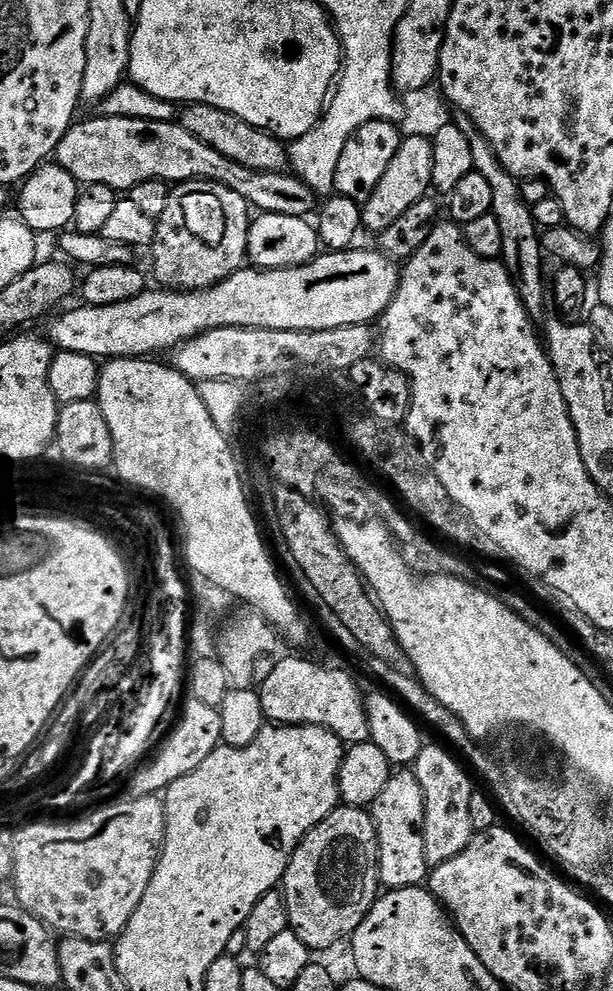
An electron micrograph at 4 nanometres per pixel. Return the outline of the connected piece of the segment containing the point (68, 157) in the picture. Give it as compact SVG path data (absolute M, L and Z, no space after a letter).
M93 116L93 120L81 119L73 123L62 142L58 142L55 163L66 169L81 185L101 184L128 190L128 118Z

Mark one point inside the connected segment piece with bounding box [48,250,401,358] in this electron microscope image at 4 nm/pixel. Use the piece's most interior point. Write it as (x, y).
(339, 288)

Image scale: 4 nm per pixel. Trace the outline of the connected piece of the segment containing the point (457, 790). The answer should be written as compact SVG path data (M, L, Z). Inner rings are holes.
M425 743L420 749L414 765L418 782L424 791L426 818L424 837L426 838L426 858L435 866L462 854L470 846L474 835L472 828L472 780L464 773L464 768L444 748Z

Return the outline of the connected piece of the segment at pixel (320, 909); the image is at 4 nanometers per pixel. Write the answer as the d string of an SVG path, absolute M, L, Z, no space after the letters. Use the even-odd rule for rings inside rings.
M338 806L322 822L318 822L318 826L314 826L306 838L302 838L290 858L282 881L288 927L298 934L298 938L302 938L302 942L306 942L313 953L320 954L323 948L332 948L339 940L347 941L358 930L376 903L381 888L380 851L371 811L360 806Z

